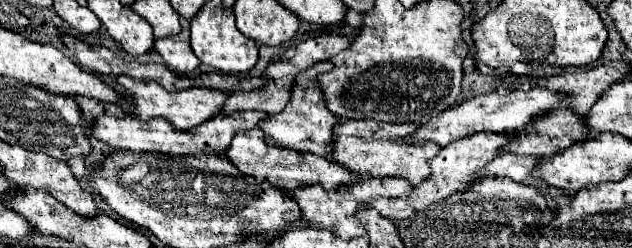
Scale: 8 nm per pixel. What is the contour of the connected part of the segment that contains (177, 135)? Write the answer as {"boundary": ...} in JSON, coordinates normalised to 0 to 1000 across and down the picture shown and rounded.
{"boundary":[[[372,448],[366,464],[340,464],[337,480],[296,520],[283,528],[277,520],[264,480],[236,480],[223,488],[217,472],[176,472],[176,464],[157,464],[147,488],[144,544],[163,577],[169,577],[179,601],[204,601],[204,609],[239,609],[239,617],[264,617],[264,625],[299,625],[299,617],[350,617],[356,593],[362,593],[366,560],[384,528],[400,520],[419,456],[413,448]]]}

